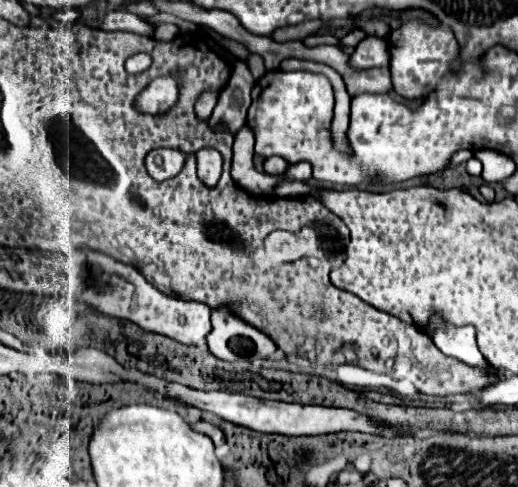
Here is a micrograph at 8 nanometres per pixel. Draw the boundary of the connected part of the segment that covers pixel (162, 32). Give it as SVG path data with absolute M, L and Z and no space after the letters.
M158 23L154 39L158 39L158 41L170 41L170 39L176 37L174 33L178 35L178 27L176 25L172 25L172 23Z

